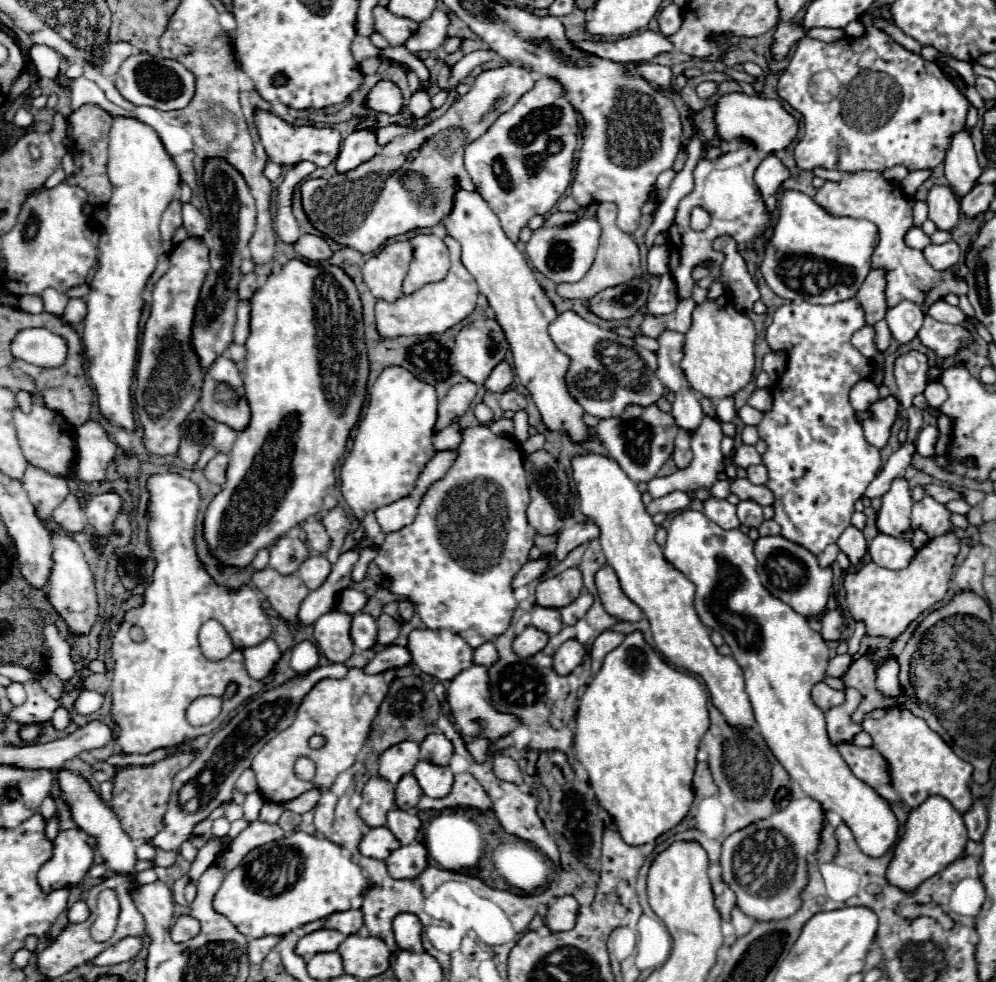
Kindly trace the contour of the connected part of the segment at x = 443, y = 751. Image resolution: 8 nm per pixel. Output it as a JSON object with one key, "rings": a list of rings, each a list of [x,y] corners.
{"rings":[[[441,732],[429,734],[421,742],[421,758],[423,760],[429,760],[429,762],[433,762],[437,766],[447,766],[451,756],[453,756],[453,744]]]}

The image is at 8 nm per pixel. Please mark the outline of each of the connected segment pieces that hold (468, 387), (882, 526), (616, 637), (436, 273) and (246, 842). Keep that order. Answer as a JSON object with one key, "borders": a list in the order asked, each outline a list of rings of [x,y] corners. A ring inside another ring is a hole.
{"borders":[[[[465,380],[461,384],[455,384],[449,394],[439,402],[439,412],[437,412],[437,428],[435,432],[441,432],[443,428],[447,428],[455,418],[461,418],[469,404],[473,402],[475,394],[477,394],[479,386]]],[[[897,478],[891,484],[891,490],[881,498],[881,508],[877,512],[877,530],[881,534],[901,538],[911,530],[911,506],[913,498],[909,494],[907,480]]],[[[605,630],[603,634],[599,634],[593,642],[593,648],[591,648],[591,668],[593,672],[599,672],[601,664],[603,664],[603,658],[613,650],[617,648],[621,642],[623,642],[623,634],[617,634],[613,630]]],[[[419,234],[411,240],[413,262],[403,280],[403,294],[413,294],[425,284],[439,282],[449,270],[449,250],[445,242],[433,234]]],[[[251,822],[229,846],[229,856],[225,856],[225,872],[231,872],[253,848],[259,848],[261,844],[275,842],[283,838],[285,832],[279,828],[279,824],[265,824],[265,822]]]]}

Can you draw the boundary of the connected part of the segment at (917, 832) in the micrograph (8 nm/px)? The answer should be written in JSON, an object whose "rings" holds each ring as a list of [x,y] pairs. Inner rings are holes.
{"rings":[[[929,796],[923,804],[911,810],[905,824],[905,834],[895,848],[895,858],[887,868],[887,880],[905,892],[913,892],[923,880],[941,872],[947,864],[957,860],[967,844],[963,816],[943,796]]]}

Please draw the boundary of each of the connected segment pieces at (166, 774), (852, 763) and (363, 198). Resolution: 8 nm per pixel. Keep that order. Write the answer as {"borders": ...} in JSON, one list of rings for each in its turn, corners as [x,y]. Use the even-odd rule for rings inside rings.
{"borders":[[[[177,752],[171,758],[165,758],[155,764],[145,764],[145,766],[123,766],[115,774],[115,788],[113,788],[113,798],[109,800],[109,806],[113,812],[119,816],[123,830],[133,838],[133,840],[151,840],[161,828],[165,826],[163,816],[167,812],[169,804],[169,790],[171,790],[171,780],[173,776],[189,766],[197,758],[197,752]]],[[[839,744],[837,748],[859,780],[875,790],[883,784],[891,784],[889,768],[885,768],[885,758],[875,748],[857,748],[855,744]]],[[[503,66],[481,72],[471,90],[461,96],[441,118],[433,120],[423,128],[417,128],[413,134],[407,134],[401,140],[393,140],[381,146],[373,160],[367,160],[365,164],[359,164],[345,174],[337,172],[329,178],[323,176],[315,180],[305,180],[301,184],[301,204],[309,222],[325,238],[331,238],[341,246],[359,250],[361,254],[373,254],[383,242],[409,230],[437,226],[453,210],[453,180],[457,180],[457,184],[461,184],[461,188],[469,192],[475,190],[463,166],[463,152],[469,140],[479,138],[495,122],[495,118],[507,112],[531,86],[533,78],[529,70],[519,66]]]]}

